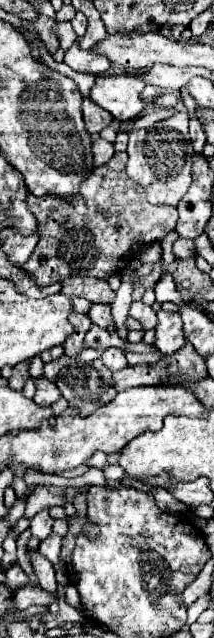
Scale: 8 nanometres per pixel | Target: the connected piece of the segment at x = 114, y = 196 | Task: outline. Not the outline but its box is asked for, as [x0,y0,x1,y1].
[21,153,177,285]

